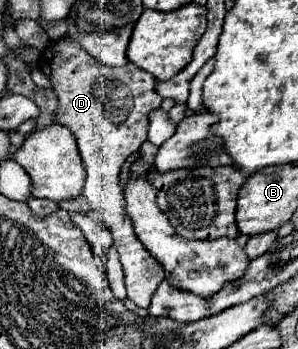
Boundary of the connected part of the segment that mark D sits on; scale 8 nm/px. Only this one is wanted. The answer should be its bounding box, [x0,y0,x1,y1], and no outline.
[38,37,164,309]

